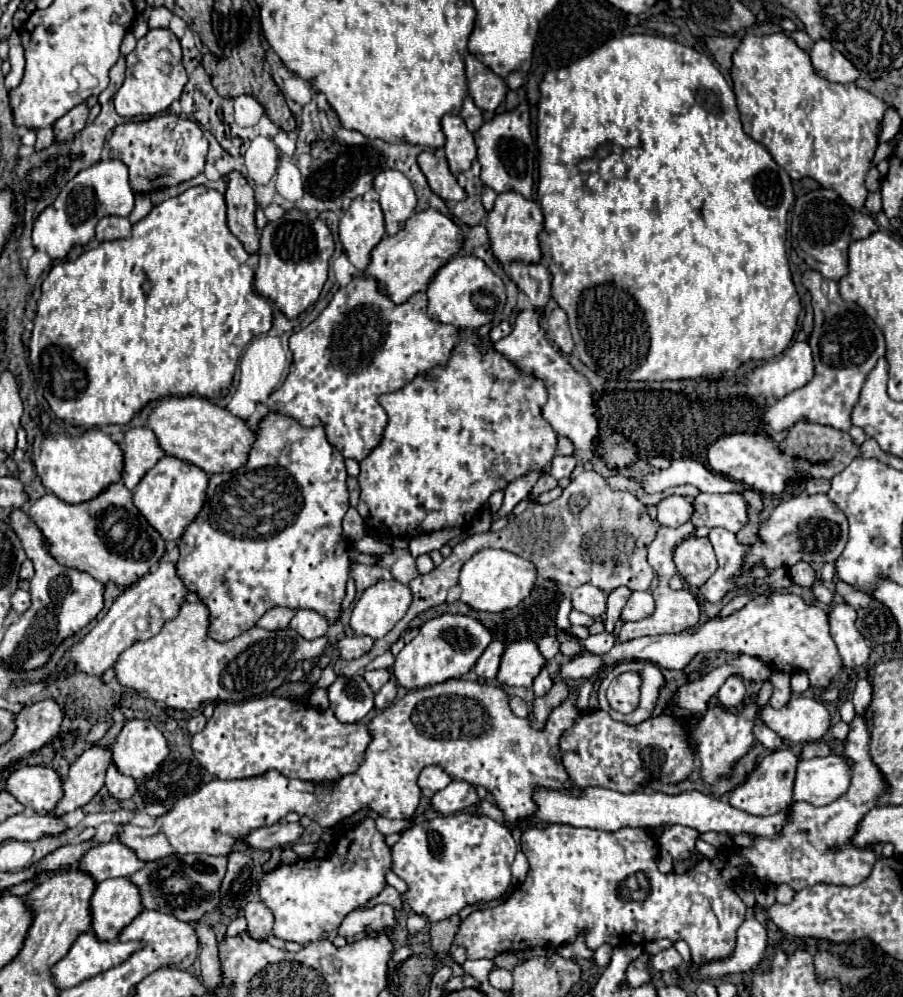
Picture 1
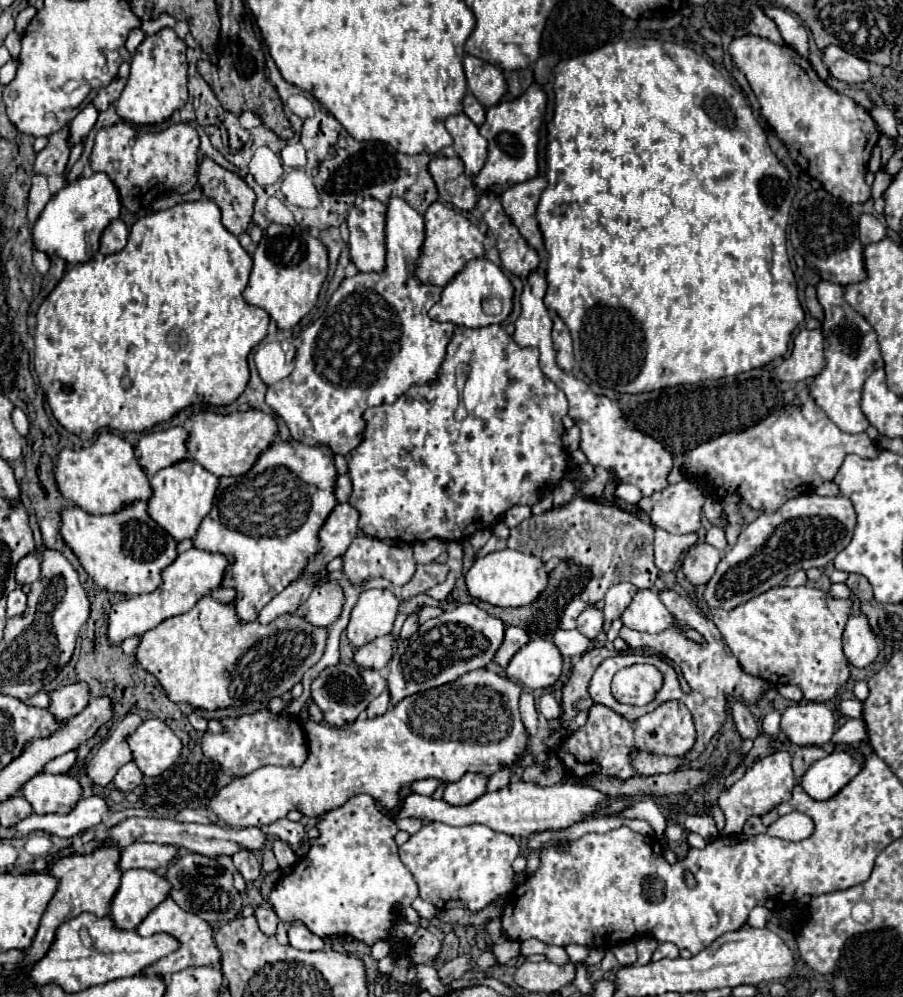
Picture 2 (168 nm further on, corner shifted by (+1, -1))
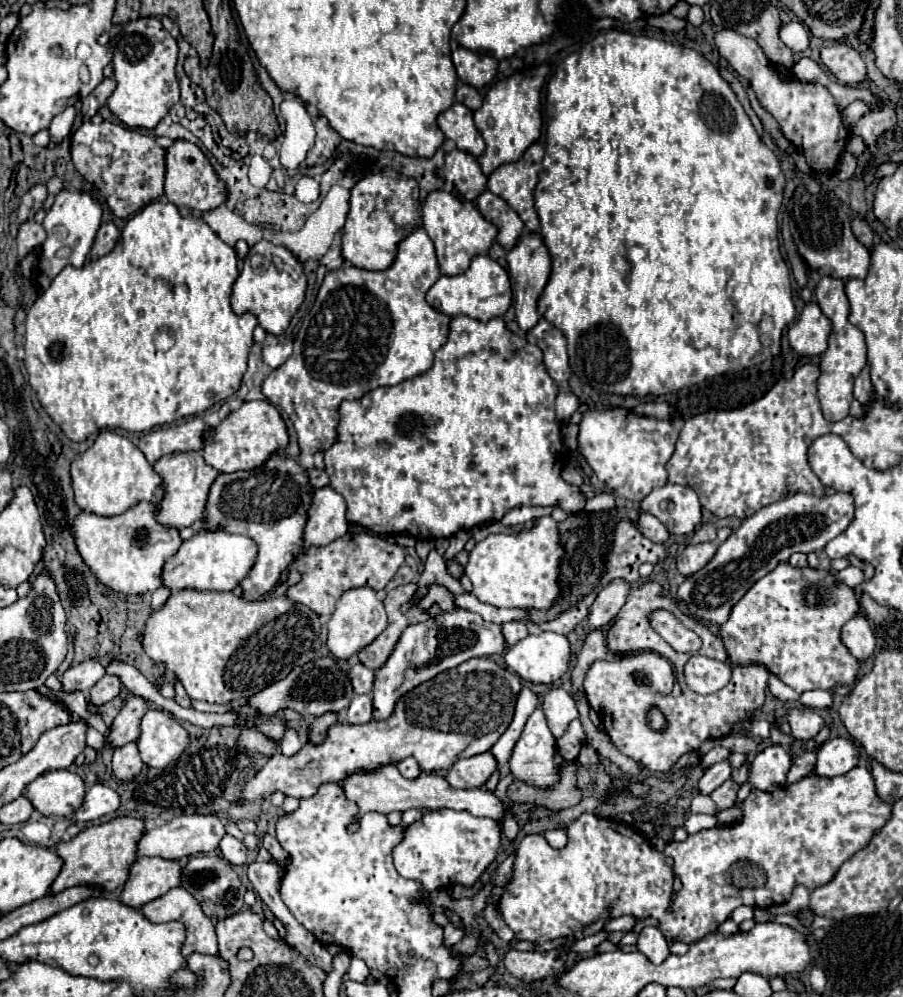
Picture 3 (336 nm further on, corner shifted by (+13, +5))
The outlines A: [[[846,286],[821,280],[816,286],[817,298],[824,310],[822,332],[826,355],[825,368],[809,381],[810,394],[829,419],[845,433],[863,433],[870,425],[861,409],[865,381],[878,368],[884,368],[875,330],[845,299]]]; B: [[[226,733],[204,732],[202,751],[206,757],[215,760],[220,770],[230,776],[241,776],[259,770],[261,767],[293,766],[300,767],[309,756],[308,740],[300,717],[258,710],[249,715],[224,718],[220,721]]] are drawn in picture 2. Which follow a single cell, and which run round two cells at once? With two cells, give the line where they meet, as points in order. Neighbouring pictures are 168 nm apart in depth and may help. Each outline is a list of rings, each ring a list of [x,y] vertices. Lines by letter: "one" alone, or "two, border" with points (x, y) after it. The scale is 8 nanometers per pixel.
A: one
B: one

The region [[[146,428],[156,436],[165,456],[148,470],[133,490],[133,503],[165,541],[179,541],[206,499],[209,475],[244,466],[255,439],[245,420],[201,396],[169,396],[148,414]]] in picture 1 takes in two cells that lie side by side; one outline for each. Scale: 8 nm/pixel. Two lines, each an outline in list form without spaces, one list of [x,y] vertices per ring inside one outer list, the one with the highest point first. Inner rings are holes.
[[[169,396],[159,402],[148,414],[146,428],[156,436],[157,446],[165,455],[198,466],[207,475],[233,472],[244,466],[255,439],[245,420],[201,396]]]
[[[165,455],[138,482],[132,494],[133,503],[162,539],[179,541],[205,502],[208,482],[209,475],[198,466]]]

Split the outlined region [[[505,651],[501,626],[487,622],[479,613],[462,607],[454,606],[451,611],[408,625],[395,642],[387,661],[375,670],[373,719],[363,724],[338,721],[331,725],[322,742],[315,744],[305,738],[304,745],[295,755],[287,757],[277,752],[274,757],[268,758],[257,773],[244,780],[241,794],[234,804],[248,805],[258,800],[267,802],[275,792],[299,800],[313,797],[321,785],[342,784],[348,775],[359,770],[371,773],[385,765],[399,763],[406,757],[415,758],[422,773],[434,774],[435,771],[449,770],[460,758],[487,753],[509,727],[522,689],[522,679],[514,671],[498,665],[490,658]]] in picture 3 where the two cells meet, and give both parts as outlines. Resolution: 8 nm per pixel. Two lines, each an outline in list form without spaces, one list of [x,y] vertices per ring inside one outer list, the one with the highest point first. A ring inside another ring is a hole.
[[[454,606],[454,609],[442,612],[420,623],[408,625],[395,642],[392,653],[379,669],[375,670],[372,690],[373,719],[386,720],[394,712],[397,700],[417,685],[433,679],[439,673],[453,669],[476,657],[490,658],[504,654],[505,639],[500,625],[487,622],[479,613]]]
[[[491,658],[469,659],[410,689],[410,692],[397,700],[394,712],[386,720],[371,719],[363,724],[341,720],[331,725],[322,742],[315,744],[305,738],[304,745],[295,755],[287,757],[277,752],[274,757],[268,758],[257,773],[244,780],[241,794],[234,800],[234,804],[248,805],[258,800],[267,802],[275,792],[291,795],[299,800],[313,797],[321,785],[342,784],[348,775],[359,770],[371,773],[385,765],[399,763],[406,757],[415,758],[422,773],[434,774],[435,771],[449,770],[458,759],[487,753],[497,743],[513,719],[515,703],[522,689],[521,681],[514,671],[498,665]]]

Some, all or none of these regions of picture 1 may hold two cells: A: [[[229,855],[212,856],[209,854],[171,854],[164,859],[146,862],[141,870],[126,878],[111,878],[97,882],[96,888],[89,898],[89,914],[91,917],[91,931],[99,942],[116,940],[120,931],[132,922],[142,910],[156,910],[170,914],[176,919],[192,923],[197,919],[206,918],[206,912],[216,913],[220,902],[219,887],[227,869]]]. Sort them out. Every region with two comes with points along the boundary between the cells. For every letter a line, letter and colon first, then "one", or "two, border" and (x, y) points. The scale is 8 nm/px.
A: two, border (129, 879), (139, 893), (142, 909)

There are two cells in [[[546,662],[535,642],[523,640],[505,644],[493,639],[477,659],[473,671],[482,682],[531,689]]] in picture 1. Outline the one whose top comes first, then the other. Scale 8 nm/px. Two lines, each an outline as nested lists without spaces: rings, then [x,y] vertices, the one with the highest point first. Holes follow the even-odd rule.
[[[493,639],[493,642],[486,647],[480,658],[477,659],[473,671],[482,682],[494,683],[499,669],[499,664],[505,643]]]
[[[523,640],[507,643],[494,684],[531,689],[534,678],[546,662],[535,642]]]

